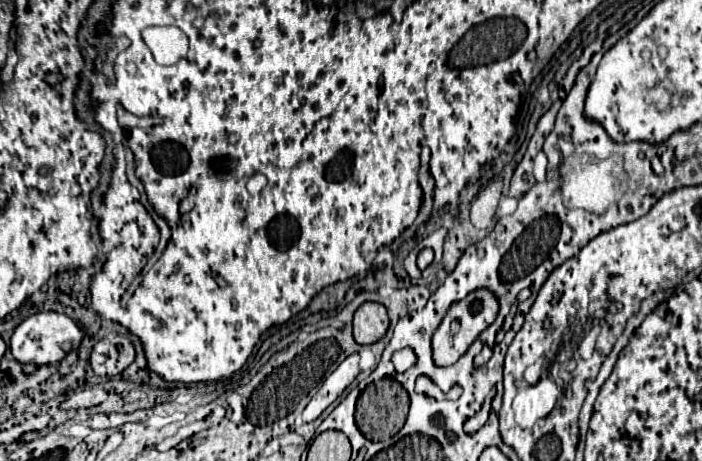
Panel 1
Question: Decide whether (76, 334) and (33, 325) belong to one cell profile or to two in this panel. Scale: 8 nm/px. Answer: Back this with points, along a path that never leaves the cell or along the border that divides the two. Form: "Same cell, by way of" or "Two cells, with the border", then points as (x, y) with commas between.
Same cell, by way of (55, 324)

